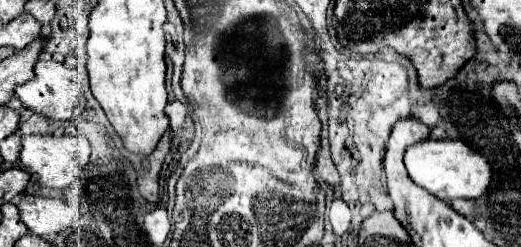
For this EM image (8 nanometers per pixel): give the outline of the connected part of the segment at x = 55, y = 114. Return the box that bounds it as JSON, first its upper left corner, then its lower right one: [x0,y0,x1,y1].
[16,59,86,121]

